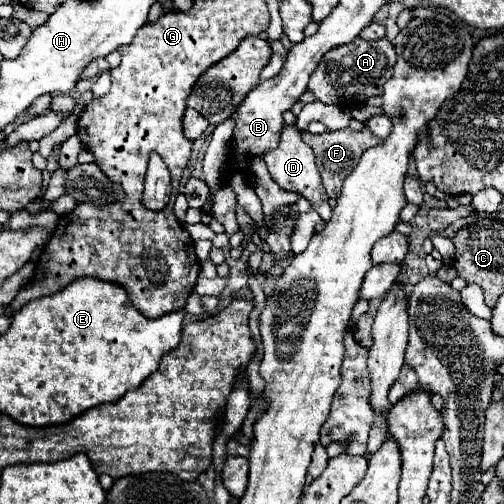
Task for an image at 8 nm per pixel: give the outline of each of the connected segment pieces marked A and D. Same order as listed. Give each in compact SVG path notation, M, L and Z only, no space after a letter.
M356 38L352 44L334 48L324 56L316 72L310 76L308 90L324 104L334 104L334 106L342 104L348 108L356 108L364 104L370 96L382 94L382 86L386 84L388 78L392 78L394 64L396 64L396 52L394 46L388 42L388 38L376 42L366 42L362 38Z
M284 126L282 130L282 140L280 140L280 146L272 152L266 152L264 154L264 162L268 166L268 172L272 176L272 180L288 190L288 192L298 192L302 194L302 198L306 198L310 204L312 204L312 210L316 210L320 214L320 218L324 222L330 220L332 216L332 210L328 206L328 196L324 192L324 186L322 186L322 178L316 170L316 164L314 164L314 156L312 156L312 148L308 148L304 142L302 142L302 132L296 128L296 126Z

